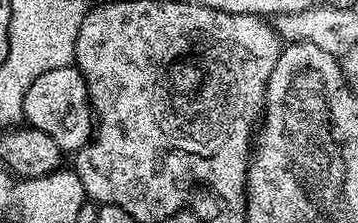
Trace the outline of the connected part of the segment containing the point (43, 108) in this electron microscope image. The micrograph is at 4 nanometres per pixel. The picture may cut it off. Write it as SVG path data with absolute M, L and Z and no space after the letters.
M71 64L64 68L52 68L52 72L44 72L44 76L36 76L32 88L28 88L24 96L22 116L31 127L46 132L62 151L81 150L90 141L96 125L81 70Z

